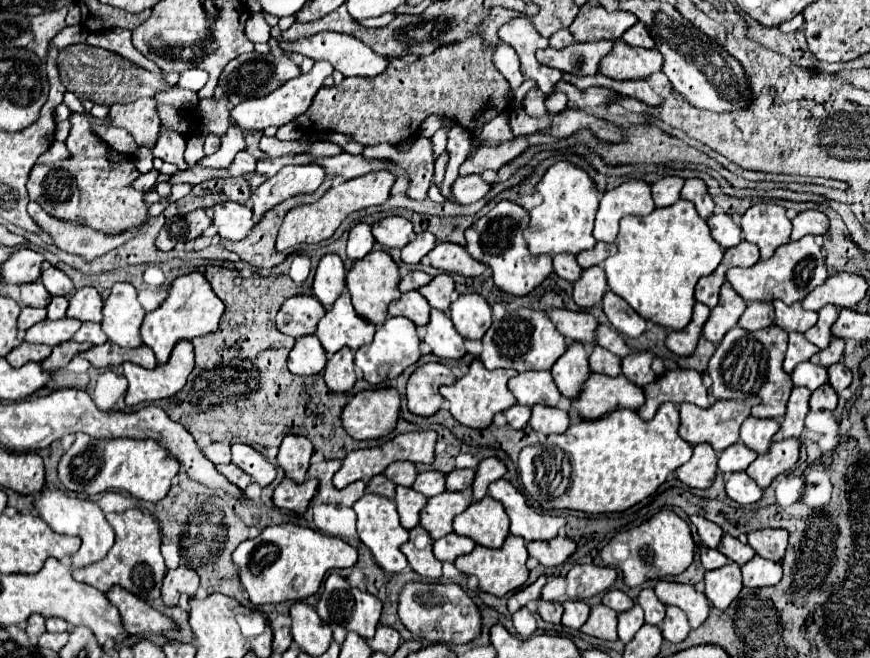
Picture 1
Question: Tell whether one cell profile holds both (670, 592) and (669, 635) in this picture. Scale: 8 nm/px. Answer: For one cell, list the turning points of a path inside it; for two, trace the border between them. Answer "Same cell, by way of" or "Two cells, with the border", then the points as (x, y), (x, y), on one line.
Two cells, with the border (666, 608), (673, 606), (682, 609), (685, 612), (686, 618), (688, 619), (690, 630)

